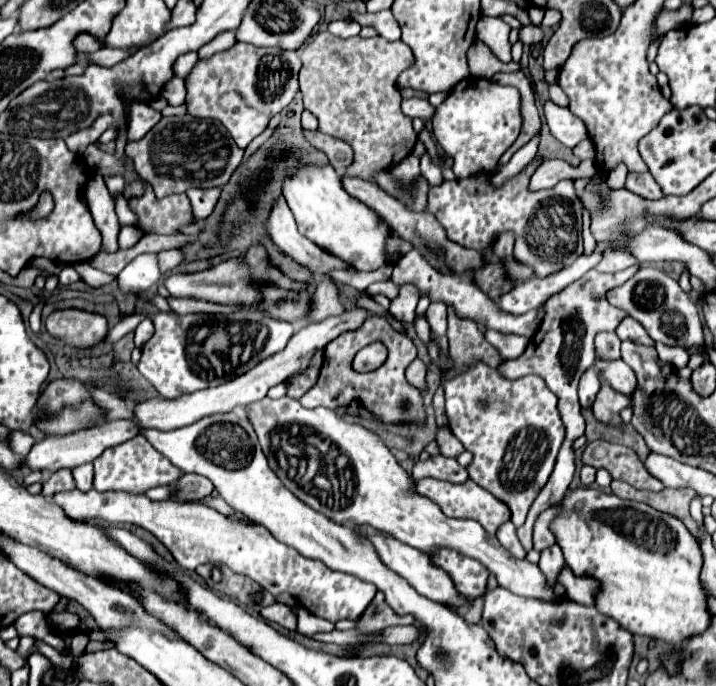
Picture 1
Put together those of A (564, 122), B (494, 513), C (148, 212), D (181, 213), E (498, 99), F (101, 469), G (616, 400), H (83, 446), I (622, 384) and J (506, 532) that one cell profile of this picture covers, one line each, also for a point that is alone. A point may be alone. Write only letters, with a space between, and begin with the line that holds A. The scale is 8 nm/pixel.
A
B
C D
E
F
G
H
I
J

